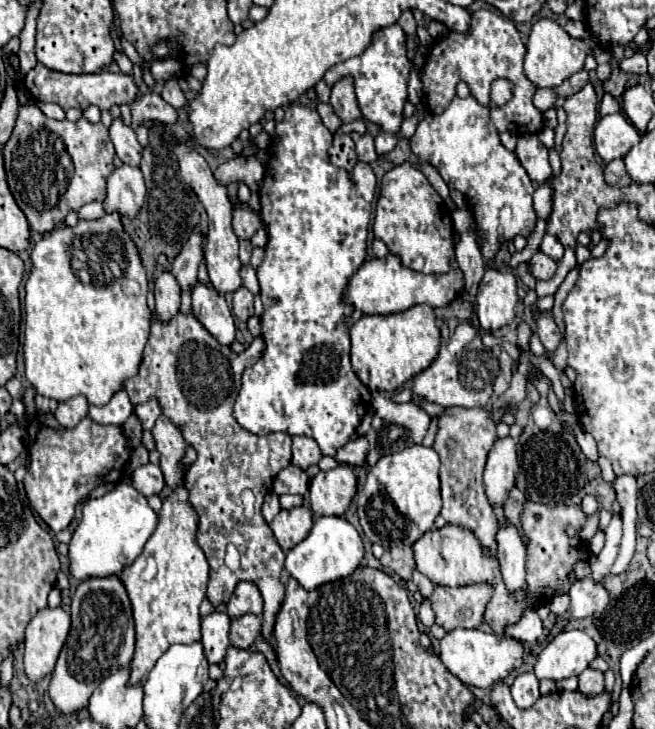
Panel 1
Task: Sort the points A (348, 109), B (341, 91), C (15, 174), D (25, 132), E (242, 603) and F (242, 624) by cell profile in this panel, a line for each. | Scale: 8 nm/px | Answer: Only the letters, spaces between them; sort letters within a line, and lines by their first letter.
A B
C D
E
F

